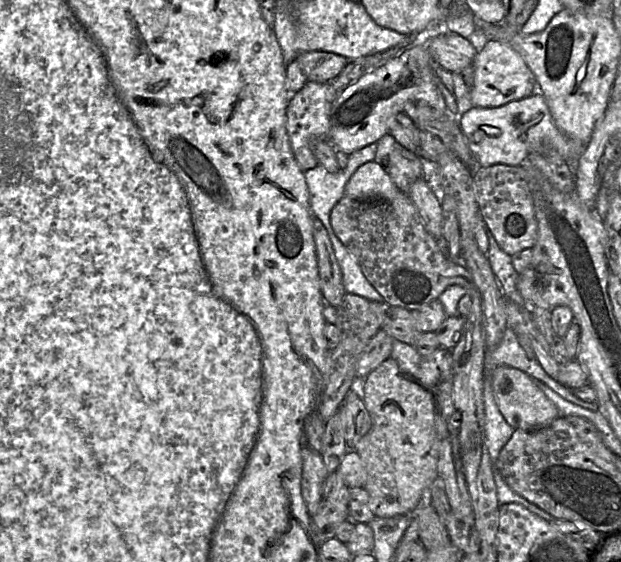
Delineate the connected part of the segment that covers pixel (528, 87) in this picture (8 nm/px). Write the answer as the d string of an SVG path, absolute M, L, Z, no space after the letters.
M489 39L476 54L473 66L474 84L470 96L473 106L499 107L527 97L537 89L533 72L522 56L507 43Z

